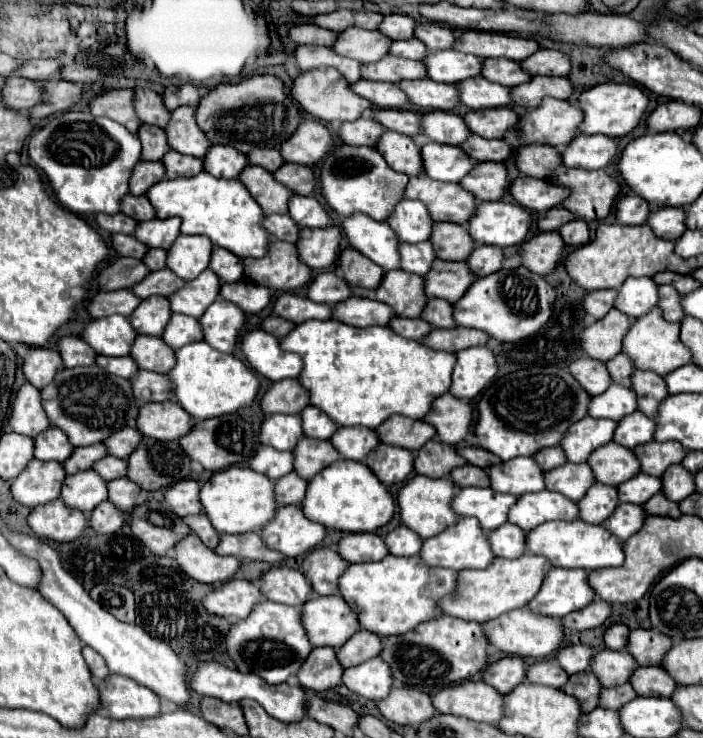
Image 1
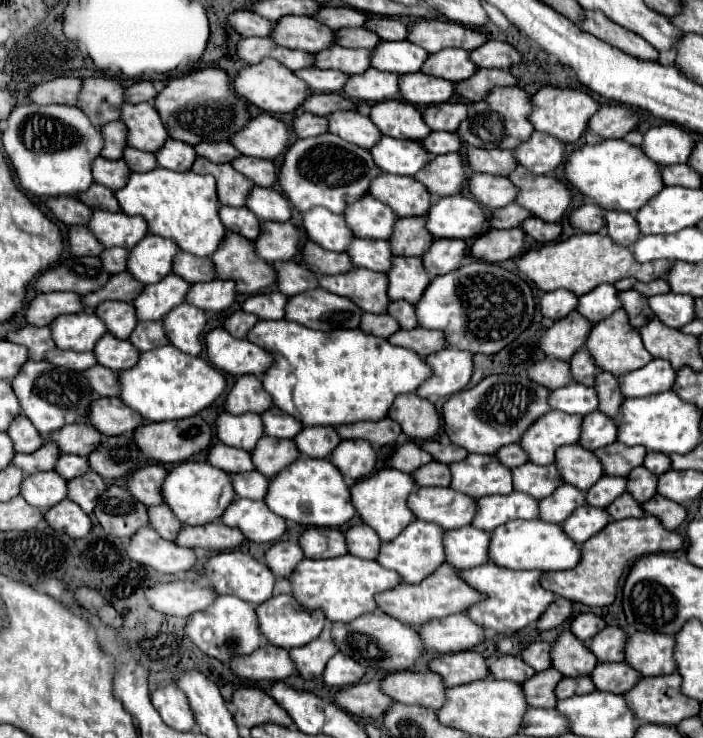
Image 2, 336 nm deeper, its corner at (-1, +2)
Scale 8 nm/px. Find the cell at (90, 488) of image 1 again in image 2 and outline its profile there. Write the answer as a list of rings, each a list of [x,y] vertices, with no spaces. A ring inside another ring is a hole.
[[[55,471],[27,475],[21,481],[21,497],[39,509],[49,509],[67,497],[67,481]]]

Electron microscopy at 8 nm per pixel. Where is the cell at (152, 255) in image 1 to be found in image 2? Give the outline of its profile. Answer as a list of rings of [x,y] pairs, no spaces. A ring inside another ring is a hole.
[[[103,249],[103,253],[99,255],[99,259],[103,263],[103,269],[111,275],[125,271],[127,253],[129,253],[127,249]]]

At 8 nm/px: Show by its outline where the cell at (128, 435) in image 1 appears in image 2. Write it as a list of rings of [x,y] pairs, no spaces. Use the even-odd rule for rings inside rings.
[[[71,423],[49,435],[53,443],[59,445],[61,453],[87,457],[101,441],[101,433],[87,423]]]

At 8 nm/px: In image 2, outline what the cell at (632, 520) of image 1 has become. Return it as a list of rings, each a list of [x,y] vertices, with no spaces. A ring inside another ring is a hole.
[[[583,505],[579,509],[575,509],[575,513],[571,513],[571,517],[567,517],[561,525],[561,529],[567,533],[567,537],[571,537],[577,545],[585,543],[589,537],[593,537],[595,533],[599,533],[611,519],[607,517],[607,513],[603,513],[603,509],[595,509],[591,505]]]

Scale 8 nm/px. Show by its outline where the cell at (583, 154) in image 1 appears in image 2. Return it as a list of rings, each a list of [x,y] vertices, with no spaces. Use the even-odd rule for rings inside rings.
[[[539,131],[515,147],[513,153],[515,161],[535,175],[547,175],[563,163],[563,143]]]

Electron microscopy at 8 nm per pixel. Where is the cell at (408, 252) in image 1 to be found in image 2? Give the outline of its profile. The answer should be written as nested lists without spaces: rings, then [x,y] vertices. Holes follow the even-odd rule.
[[[353,237],[345,251],[355,267],[365,267],[371,271],[387,271],[391,267],[391,247],[387,241],[371,241]]]

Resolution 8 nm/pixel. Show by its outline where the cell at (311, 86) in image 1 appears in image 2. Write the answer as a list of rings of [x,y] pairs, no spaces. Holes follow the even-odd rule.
[[[261,59],[255,65],[243,67],[237,73],[237,77],[233,79],[233,89],[239,97],[247,99],[249,103],[257,105],[259,109],[263,109],[267,113],[293,113],[299,109],[299,105],[309,95],[307,85],[303,85],[303,81],[299,81],[299,77],[293,75],[293,71],[285,69],[283,65],[279,65],[273,59]]]

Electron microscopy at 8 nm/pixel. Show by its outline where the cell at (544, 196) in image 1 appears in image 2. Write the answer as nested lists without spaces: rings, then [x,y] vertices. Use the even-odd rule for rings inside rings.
[[[473,173],[469,177],[469,193],[487,209],[499,209],[515,201],[515,185],[507,177]]]

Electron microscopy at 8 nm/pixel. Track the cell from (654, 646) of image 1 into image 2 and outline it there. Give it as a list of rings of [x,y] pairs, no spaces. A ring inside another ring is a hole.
[[[605,627],[591,641],[589,649],[599,661],[625,661],[623,643],[627,641],[627,633],[619,627]]]

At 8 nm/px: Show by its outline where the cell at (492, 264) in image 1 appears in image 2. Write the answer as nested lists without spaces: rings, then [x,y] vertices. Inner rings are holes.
[[[433,239],[431,247],[423,253],[423,269],[431,275],[443,275],[449,271],[455,271],[465,257],[465,241],[459,239]]]

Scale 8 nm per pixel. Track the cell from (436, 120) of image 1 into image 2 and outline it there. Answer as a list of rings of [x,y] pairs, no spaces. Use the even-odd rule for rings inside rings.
[[[407,101],[375,103],[369,117],[383,135],[395,139],[423,141],[423,137],[431,133],[431,129],[427,129],[427,125],[421,121],[421,113],[417,111],[417,107]]]

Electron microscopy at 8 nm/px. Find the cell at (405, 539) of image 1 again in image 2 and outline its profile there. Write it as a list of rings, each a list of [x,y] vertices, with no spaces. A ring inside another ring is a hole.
[[[367,525],[349,527],[345,531],[345,543],[347,543],[347,551],[361,559],[375,559],[381,545],[375,531],[369,529]]]

